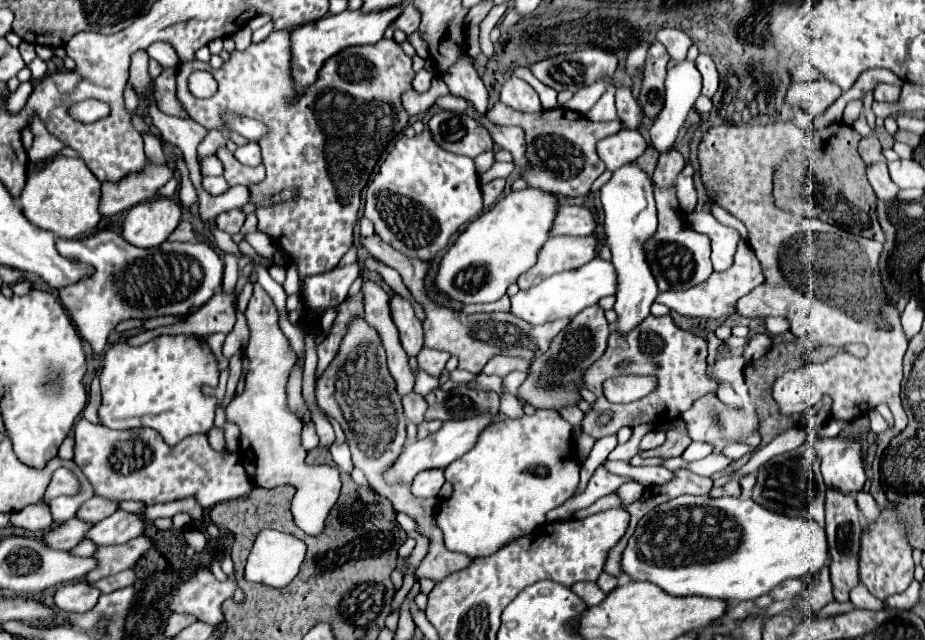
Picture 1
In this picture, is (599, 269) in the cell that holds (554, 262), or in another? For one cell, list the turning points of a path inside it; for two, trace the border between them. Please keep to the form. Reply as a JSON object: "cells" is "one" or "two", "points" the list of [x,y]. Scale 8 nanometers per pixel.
{"cells":"two","points":[[520,290],[529,290],[554,274],[581,268],[584,264],[597,257]]}

